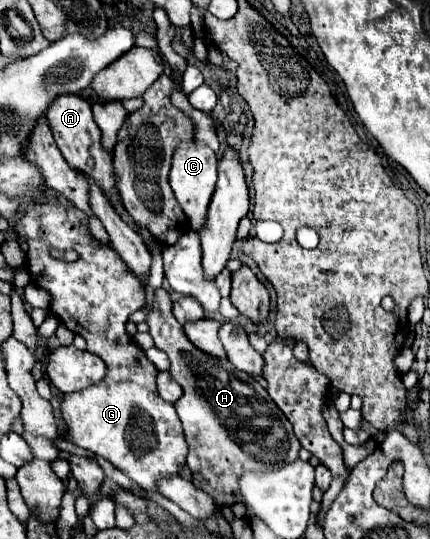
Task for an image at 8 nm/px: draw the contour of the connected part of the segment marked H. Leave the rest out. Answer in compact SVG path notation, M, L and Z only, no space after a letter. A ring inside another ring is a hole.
M156 294L148 326L154 346L168 354L170 374L184 390L184 396L174 404L174 408L182 420L188 444L186 466L192 470L192 484L196 488L210 494L220 508L226 504L230 506L240 502L240 474L296 460L300 442L292 432L292 424L268 396L266 388L242 370L236 370L228 358L212 356L188 342L170 308L170 296Z

